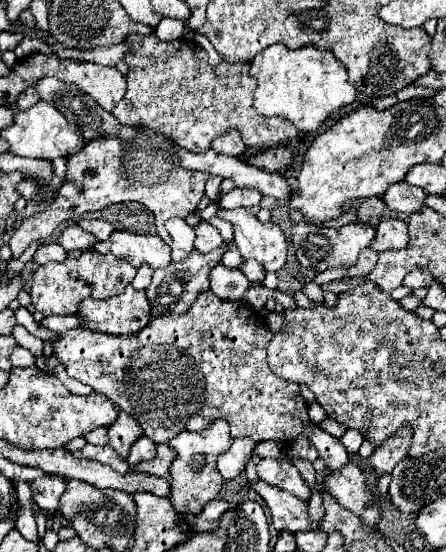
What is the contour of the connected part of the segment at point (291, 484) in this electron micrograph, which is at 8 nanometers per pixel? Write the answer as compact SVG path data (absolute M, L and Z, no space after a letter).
M264 458L256 464L256 474L258 474L260 480L264 480L272 486L278 486L286 492L292 492L294 496L298 496L304 502L308 502L310 496L312 496L310 486L304 482L298 468L290 460Z

